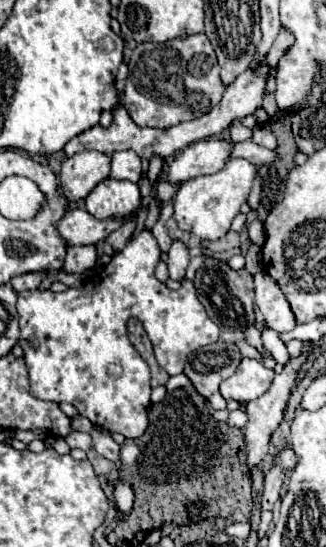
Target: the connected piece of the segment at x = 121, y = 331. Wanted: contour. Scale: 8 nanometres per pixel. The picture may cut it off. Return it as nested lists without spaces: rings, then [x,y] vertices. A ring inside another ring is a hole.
[[[141,230],[137,238],[129,240],[121,252],[117,252],[111,262],[97,274],[95,280],[79,286],[65,288],[63,292],[53,290],[27,290],[19,294],[19,346],[23,348],[23,358],[29,370],[31,392],[39,400],[49,402],[69,402],[81,416],[89,418],[95,426],[101,426],[109,432],[119,432],[125,438],[143,436],[147,428],[147,410],[149,410],[149,366],[143,364],[143,358],[137,354],[133,344],[127,338],[127,320],[141,320],[161,368],[169,374],[181,374],[183,366],[191,352],[201,346],[213,344],[219,340],[219,328],[209,320],[203,304],[197,298],[195,286],[189,280],[181,282],[179,290],[169,290],[163,282],[155,278],[155,268],[159,264],[159,246],[155,236],[149,230]],[[111,366],[119,366],[121,374],[109,374]]]

